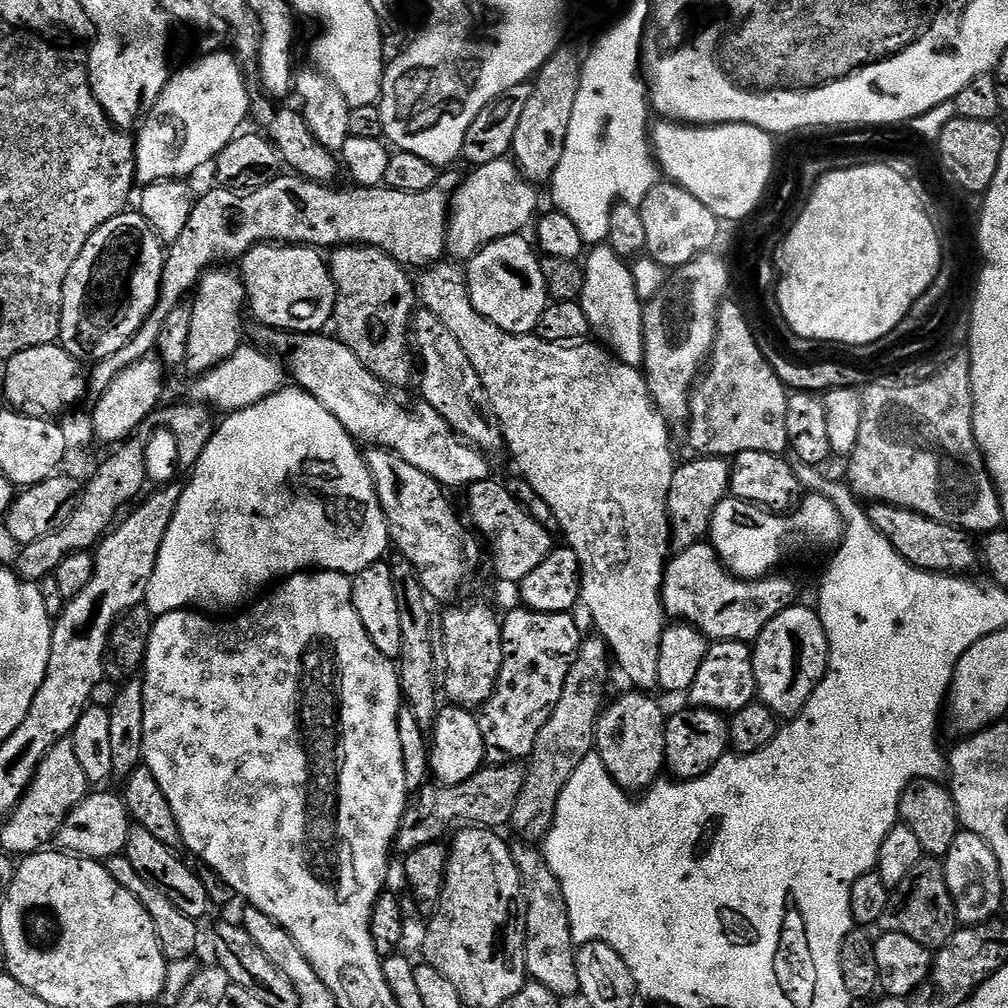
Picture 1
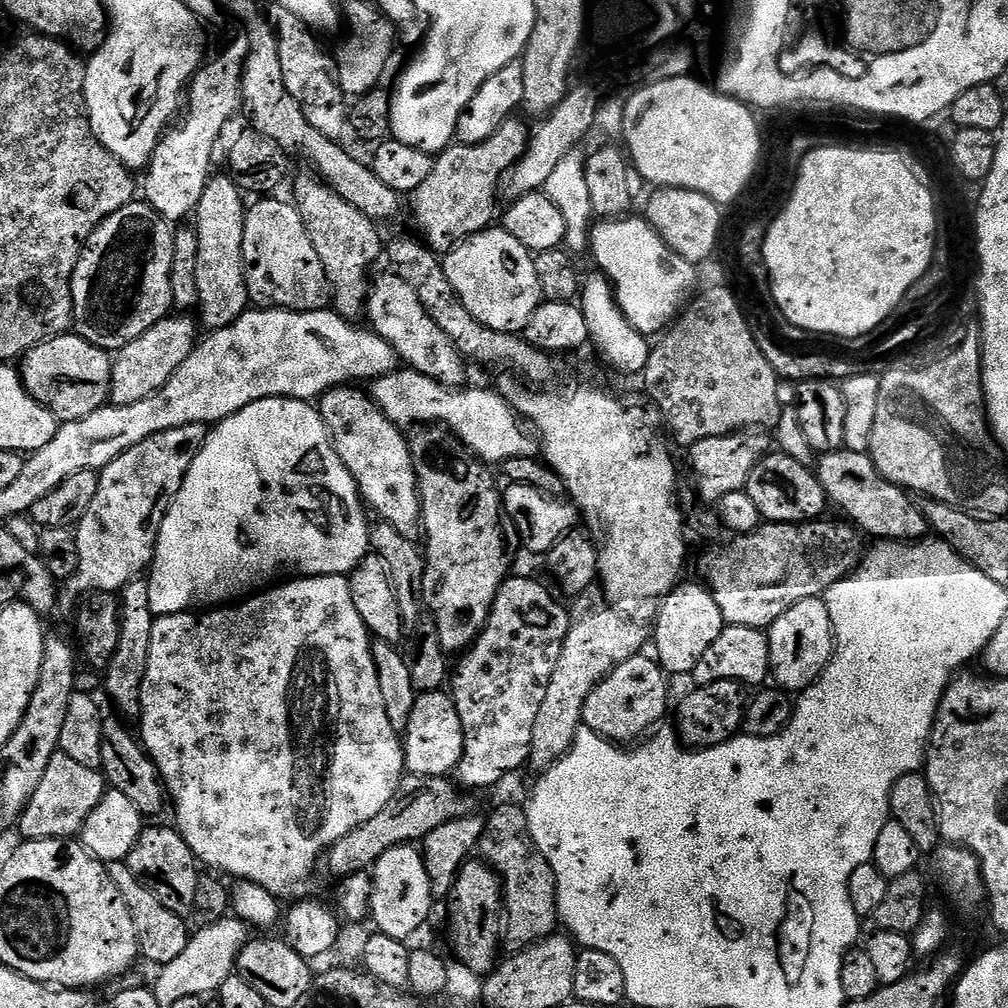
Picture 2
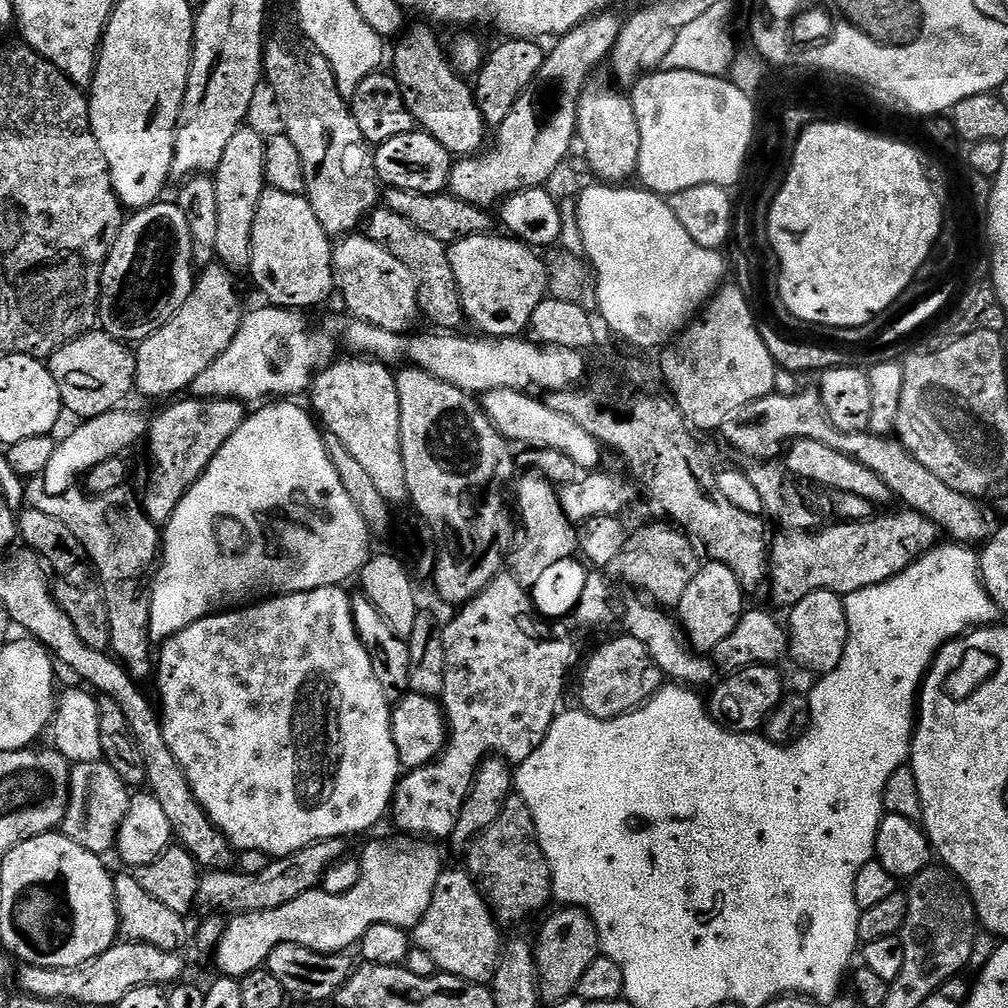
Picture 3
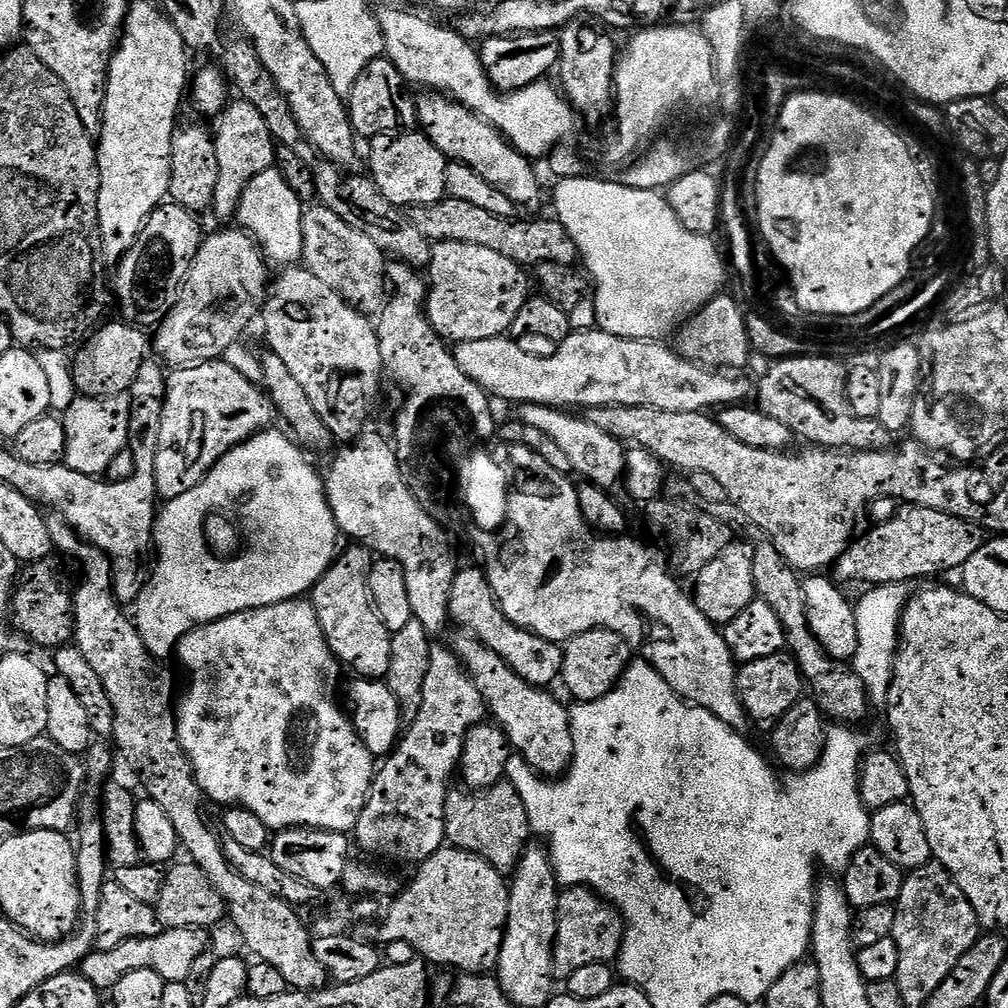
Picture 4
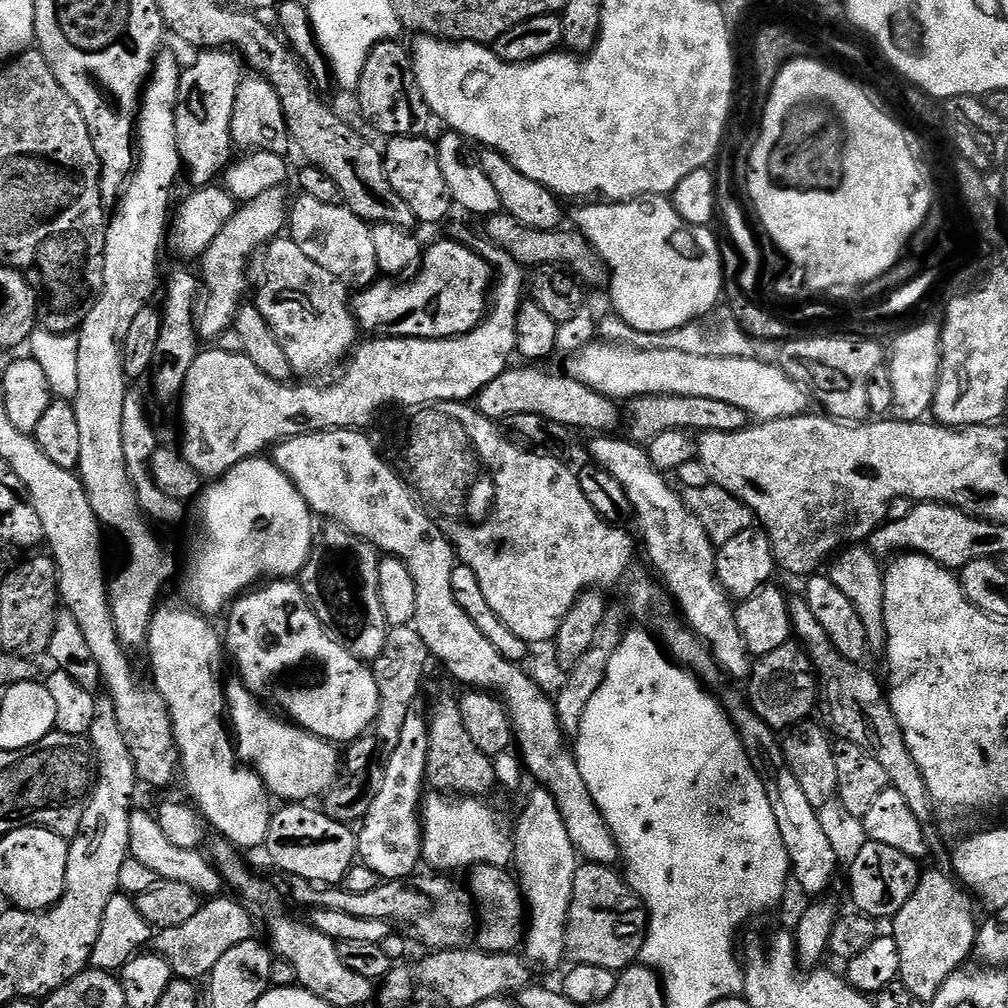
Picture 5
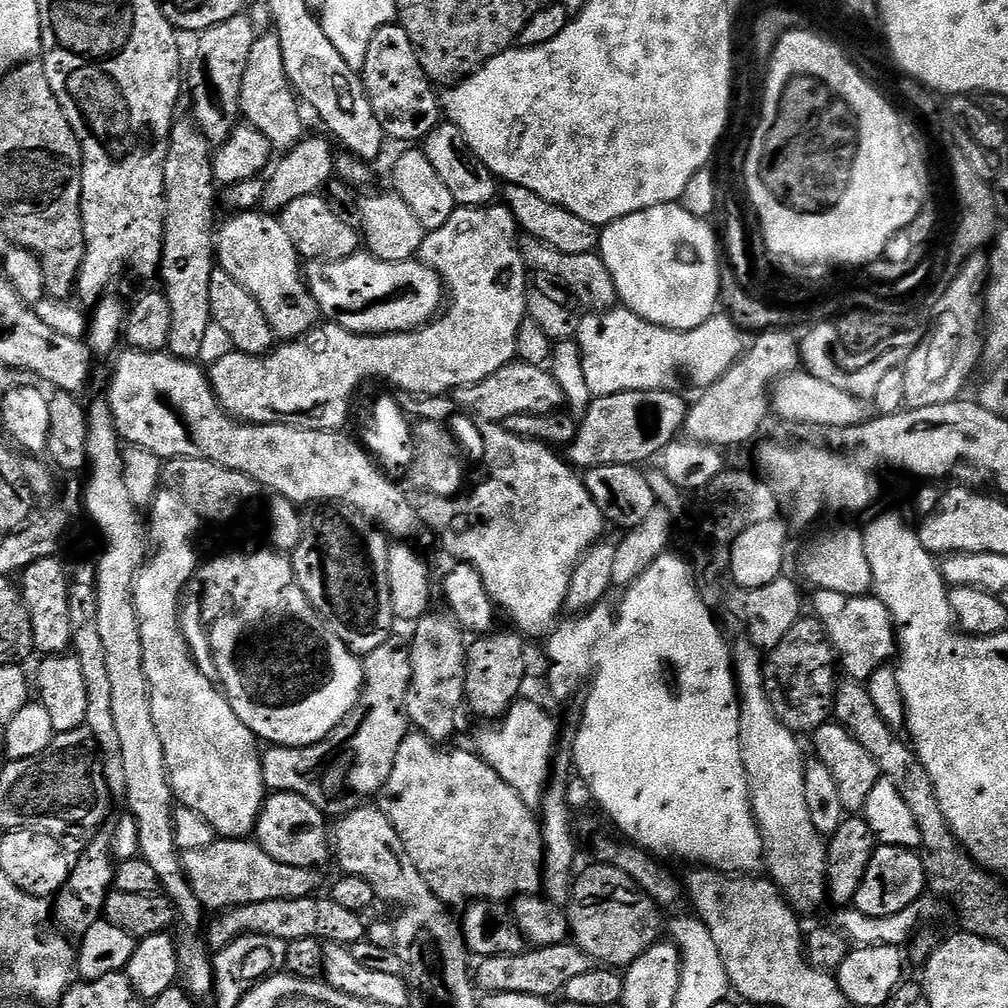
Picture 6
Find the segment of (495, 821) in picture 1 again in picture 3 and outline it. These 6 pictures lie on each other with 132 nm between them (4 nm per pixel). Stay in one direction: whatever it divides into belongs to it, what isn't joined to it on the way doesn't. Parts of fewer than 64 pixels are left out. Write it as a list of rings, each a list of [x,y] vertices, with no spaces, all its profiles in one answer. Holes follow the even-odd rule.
[[[317,840],[289,856],[269,859],[262,874],[246,874],[239,870],[208,870],[201,875],[199,903],[216,914],[237,914],[252,911],[274,910],[292,902],[299,895],[315,889],[323,881],[324,869],[329,864],[345,859],[345,841]]]

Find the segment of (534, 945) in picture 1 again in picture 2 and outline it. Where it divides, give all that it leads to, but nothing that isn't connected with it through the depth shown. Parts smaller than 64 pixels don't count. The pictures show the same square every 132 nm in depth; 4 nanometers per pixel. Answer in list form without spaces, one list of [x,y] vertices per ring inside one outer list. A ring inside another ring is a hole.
[[[504,804],[496,808],[486,820],[484,836],[480,839],[478,856],[483,863],[489,865],[500,878],[504,893],[504,915],[506,917],[506,944],[512,947],[513,953],[523,952],[532,944],[547,939],[557,931],[560,911],[556,905],[556,879],[554,870],[550,870],[550,862],[536,849],[534,838],[528,829],[528,813],[516,804]]]

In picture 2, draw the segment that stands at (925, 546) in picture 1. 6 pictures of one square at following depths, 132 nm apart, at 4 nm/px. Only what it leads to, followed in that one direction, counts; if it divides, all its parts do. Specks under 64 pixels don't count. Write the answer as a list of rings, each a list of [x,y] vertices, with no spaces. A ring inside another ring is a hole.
[[[825,452],[819,460],[820,465],[815,465],[814,475],[824,487],[824,493],[833,505],[837,504],[845,512],[843,515],[861,533],[869,532],[880,542],[920,542],[927,537],[924,535],[929,535],[925,513],[916,509],[912,501],[915,499],[905,489],[885,480],[867,452]]]

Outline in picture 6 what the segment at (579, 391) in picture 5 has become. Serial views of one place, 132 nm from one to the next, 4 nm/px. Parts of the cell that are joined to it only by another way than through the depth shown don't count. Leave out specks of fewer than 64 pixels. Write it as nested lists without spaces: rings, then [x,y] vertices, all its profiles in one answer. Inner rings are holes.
[[[519,362],[494,370],[490,378],[482,378],[482,382],[468,388],[457,388],[454,399],[463,411],[465,408],[470,415],[477,416],[477,421],[498,425],[503,425],[510,414],[546,414],[565,407],[562,389],[547,367]]]

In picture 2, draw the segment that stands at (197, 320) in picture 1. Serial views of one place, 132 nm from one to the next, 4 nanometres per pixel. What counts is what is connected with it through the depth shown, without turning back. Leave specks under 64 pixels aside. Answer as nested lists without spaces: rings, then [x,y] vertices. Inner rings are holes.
[[[216,174],[209,179],[194,213],[194,227],[198,238],[198,320],[208,330],[230,326],[250,308],[242,254],[246,215],[246,203],[243,199],[245,197],[231,175]]]

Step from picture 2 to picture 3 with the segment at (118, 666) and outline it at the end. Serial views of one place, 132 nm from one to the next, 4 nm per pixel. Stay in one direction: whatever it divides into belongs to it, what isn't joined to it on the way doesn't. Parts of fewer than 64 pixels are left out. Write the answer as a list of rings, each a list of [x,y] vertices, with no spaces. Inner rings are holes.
[[[73,486],[62,494],[39,494],[31,497],[31,507],[42,510],[42,514],[50,514],[50,518],[58,518],[70,534],[79,542],[83,555],[90,561],[95,575],[98,577],[100,587],[104,589],[106,597],[106,610],[108,611],[108,625],[110,626],[110,652],[115,659],[123,664],[124,669],[132,675],[133,680],[143,682],[148,675],[154,672],[154,648],[150,643],[148,627],[151,625],[148,614],[148,600],[142,598],[136,591],[139,590],[140,580],[157,563],[162,552],[162,532],[157,525],[152,523],[148,515],[144,513],[141,501],[136,500],[128,493],[128,490],[108,492],[104,496],[93,496],[79,492],[79,487]]]

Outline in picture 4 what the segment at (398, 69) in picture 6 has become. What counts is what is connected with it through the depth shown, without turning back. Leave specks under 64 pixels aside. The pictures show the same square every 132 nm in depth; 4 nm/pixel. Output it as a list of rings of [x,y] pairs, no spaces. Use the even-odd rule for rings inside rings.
[[[387,58],[370,62],[362,74],[358,74],[358,82],[354,82],[354,90],[346,97],[348,117],[357,137],[375,138],[390,136],[401,130],[412,130],[417,127],[416,102],[410,85],[404,75]]]

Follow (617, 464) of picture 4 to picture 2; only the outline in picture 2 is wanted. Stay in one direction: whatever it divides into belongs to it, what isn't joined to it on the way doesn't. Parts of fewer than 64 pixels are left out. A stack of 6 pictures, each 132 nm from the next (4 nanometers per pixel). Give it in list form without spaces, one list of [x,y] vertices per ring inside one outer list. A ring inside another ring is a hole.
[[[405,367],[371,381],[370,395],[382,414],[386,414],[386,418],[390,418],[390,422],[394,422],[401,430],[409,430],[415,424],[443,426],[473,456],[489,465],[500,466],[505,460],[536,456],[537,437],[525,427],[521,417],[516,415],[516,411],[503,395],[496,390],[487,392],[484,388],[470,388],[446,388],[440,381],[431,380],[426,374]]]

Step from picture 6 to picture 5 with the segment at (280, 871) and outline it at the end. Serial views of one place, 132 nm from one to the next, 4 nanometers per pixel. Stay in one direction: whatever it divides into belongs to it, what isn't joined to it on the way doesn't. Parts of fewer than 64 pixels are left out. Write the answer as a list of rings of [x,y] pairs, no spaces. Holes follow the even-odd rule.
[[[133,811],[130,818],[130,846],[128,847],[131,859],[142,862],[160,880],[182,882],[182,886],[190,886],[202,898],[216,898],[225,891],[224,878],[219,868],[212,863],[207,855],[203,856],[200,850],[178,850],[174,842],[169,842],[166,834],[162,834],[162,826],[158,826],[155,815],[150,811]]]

